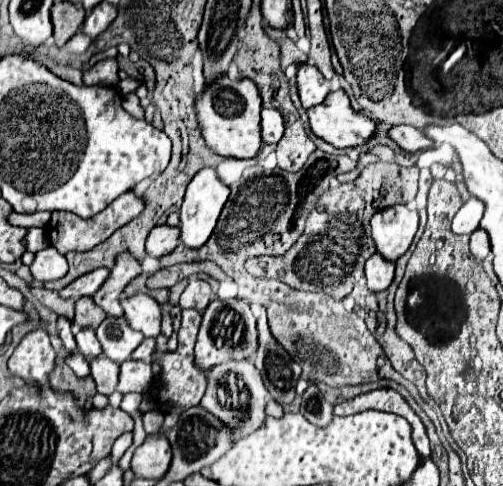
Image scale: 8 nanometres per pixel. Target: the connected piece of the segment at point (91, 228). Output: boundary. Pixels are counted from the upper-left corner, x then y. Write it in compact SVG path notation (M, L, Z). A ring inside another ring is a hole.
M125 192L123 196L119 196L119 200L113 200L111 206L107 206L97 216L87 218L87 220L71 214L71 212L53 212L45 232L49 236L49 244L55 246L61 254L67 254L67 252L87 252L93 246L97 246L99 242L107 240L117 228L125 226L129 220L133 220L137 214L141 214L143 206L145 204L143 204L141 198L137 198L133 192Z

